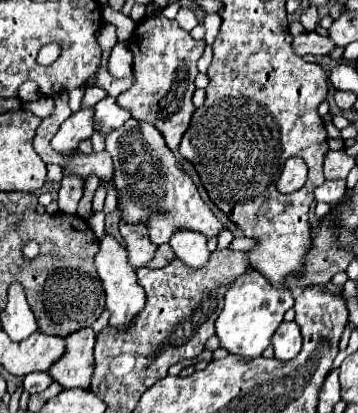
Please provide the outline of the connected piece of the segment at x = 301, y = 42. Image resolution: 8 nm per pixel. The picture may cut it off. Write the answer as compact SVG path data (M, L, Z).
M301 33L297 37L293 37L293 53L303 57L305 53L311 55L329 55L335 49L335 43L327 37L327 35L319 35L319 33Z

